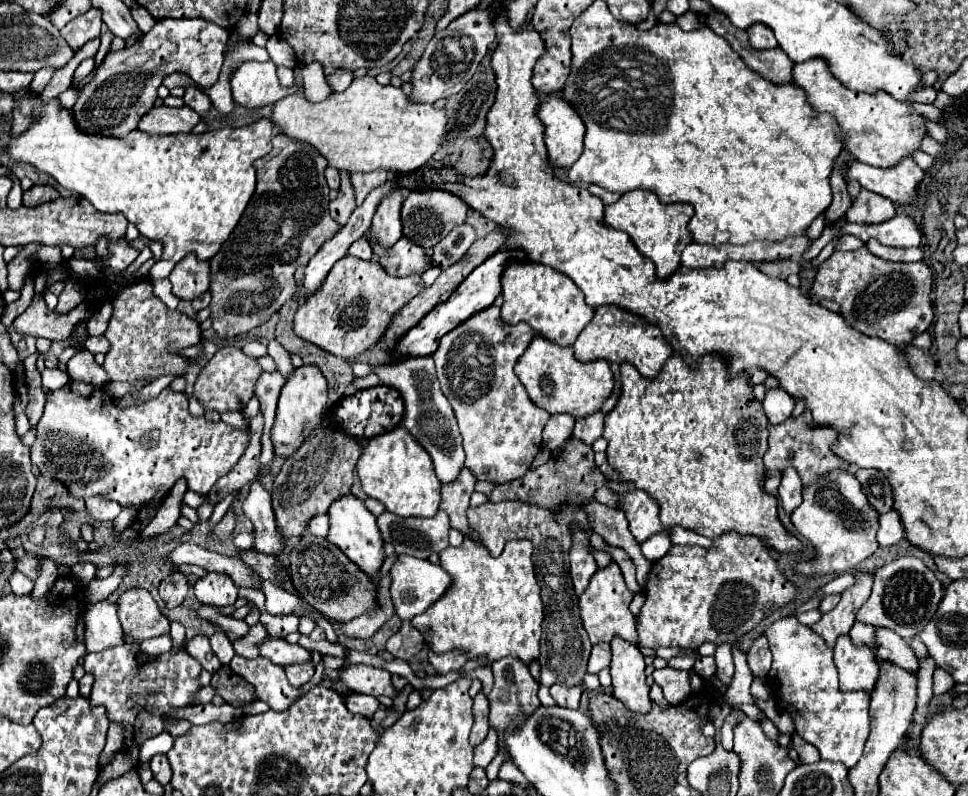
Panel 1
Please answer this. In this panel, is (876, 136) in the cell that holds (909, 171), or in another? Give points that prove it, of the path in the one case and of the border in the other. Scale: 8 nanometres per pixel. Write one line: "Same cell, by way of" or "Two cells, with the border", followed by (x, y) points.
Two cells, with the border (856, 161), (864, 162), (877, 168), (887, 169), (895, 167), (905, 158), (912, 157)

